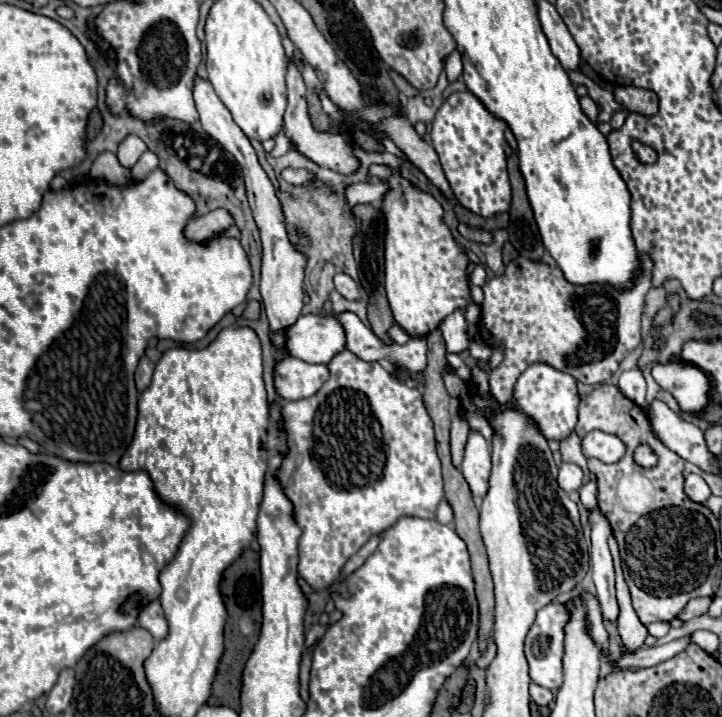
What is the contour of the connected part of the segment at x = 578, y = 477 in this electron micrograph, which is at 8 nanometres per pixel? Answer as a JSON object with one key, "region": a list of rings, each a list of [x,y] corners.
{"region":[[[564,462],[558,470],[558,486],[564,490],[564,492],[572,492],[572,490],[578,490],[582,486],[582,480],[584,480],[584,472],[578,464],[574,462]]]}

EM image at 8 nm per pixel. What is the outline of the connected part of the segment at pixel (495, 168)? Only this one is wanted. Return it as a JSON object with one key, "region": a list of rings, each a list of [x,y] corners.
{"region":[[[454,92],[438,108],[430,138],[438,152],[442,170],[458,202],[484,218],[502,214],[510,208],[510,180],[506,170],[506,122],[488,112],[488,108],[470,92]]]}

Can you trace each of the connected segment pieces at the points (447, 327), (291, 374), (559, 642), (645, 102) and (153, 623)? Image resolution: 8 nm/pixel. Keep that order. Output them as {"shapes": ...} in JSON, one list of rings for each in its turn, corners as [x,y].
{"shapes":[[[[454,310],[450,316],[446,316],[440,324],[440,330],[444,334],[446,340],[446,348],[448,352],[460,354],[464,350],[468,350],[470,346],[470,336],[468,336],[468,320],[464,316],[464,310]]],[[[286,358],[274,366],[274,388],[284,400],[302,400],[314,396],[328,376],[330,372],[324,364],[308,364],[298,358]]],[[[546,604],[538,610],[536,622],[526,636],[526,660],[530,664],[530,678],[552,692],[562,686],[562,654],[564,654],[564,622],[568,620],[568,610],[562,604]]],[[[616,86],[614,98],[628,112],[638,112],[644,116],[652,116],[658,112],[658,96],[652,90],[644,90],[636,86]]],[[[152,602],[148,604],[142,612],[140,612],[140,618],[138,618],[138,624],[142,628],[146,628],[154,638],[156,642],[164,640],[168,636],[168,622],[164,618],[164,612],[162,612],[162,606],[160,602]]]]}

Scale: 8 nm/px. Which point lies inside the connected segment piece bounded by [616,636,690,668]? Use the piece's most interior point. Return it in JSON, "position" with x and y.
{"position":[644,657]}

